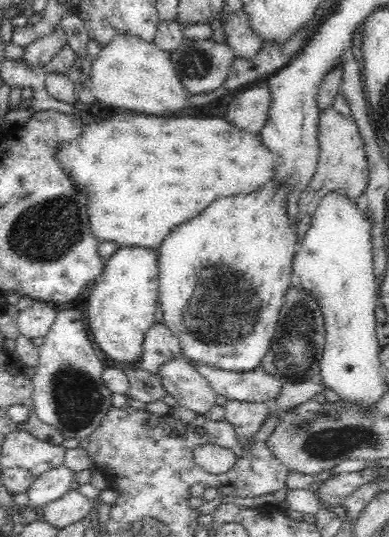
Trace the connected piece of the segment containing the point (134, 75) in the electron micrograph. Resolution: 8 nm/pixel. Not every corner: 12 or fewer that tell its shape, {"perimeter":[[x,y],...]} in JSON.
{"perimeter":[[115,35],[89,85],[110,109],[175,116],[189,93],[170,53]]}

